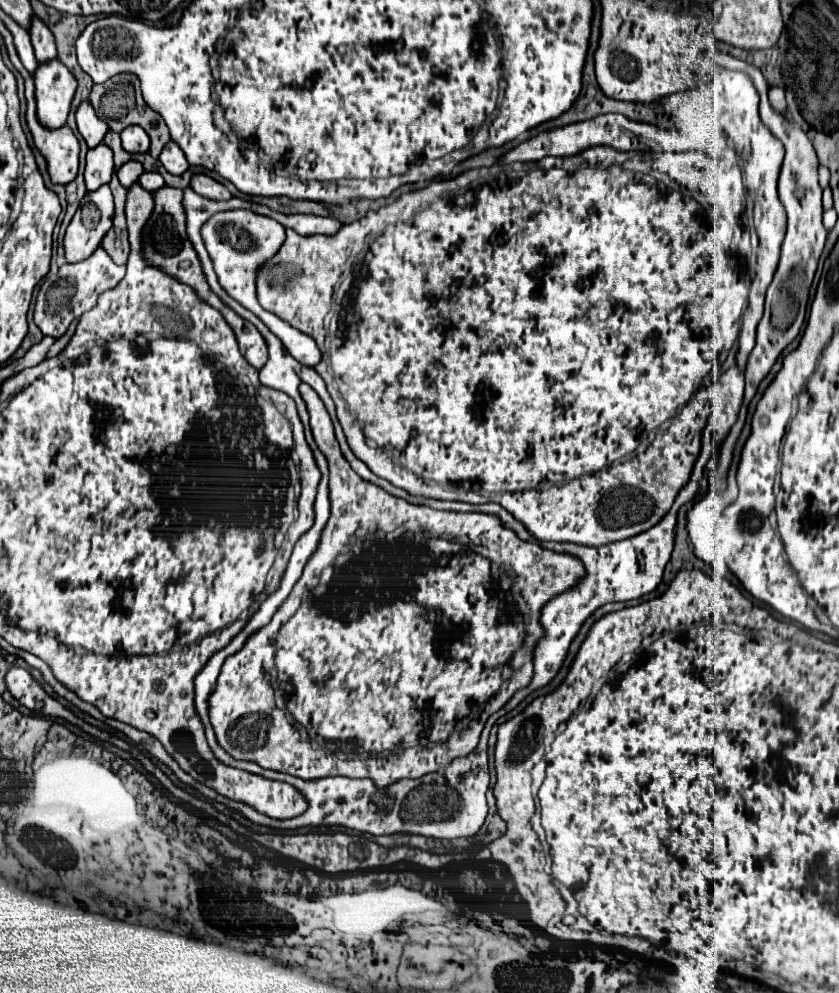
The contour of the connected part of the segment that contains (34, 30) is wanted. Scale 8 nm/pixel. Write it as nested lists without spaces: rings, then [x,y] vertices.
[[[37,16],[33,18],[31,24],[31,42],[35,48],[35,58],[39,64],[51,62],[57,58],[57,48],[55,48],[55,40],[53,34],[45,28],[45,24],[41,24],[41,20],[37,20]]]

